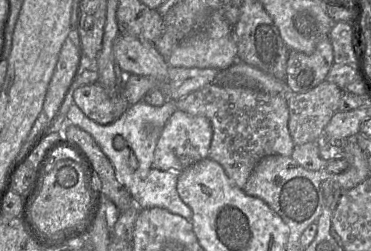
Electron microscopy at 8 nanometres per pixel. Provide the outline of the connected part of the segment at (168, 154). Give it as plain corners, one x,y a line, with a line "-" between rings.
181,110
172,113
166,122
154,150
153,168
161,171
182,172
194,163
209,157
212,126
203,116
193,116

